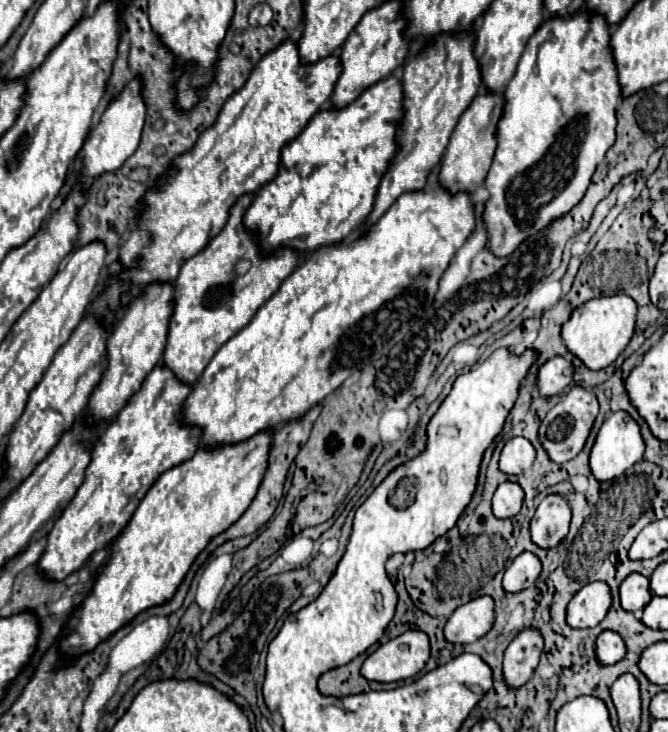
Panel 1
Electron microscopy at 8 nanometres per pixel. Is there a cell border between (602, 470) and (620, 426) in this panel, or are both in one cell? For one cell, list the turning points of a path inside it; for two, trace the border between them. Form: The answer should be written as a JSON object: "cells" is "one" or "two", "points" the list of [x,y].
{"cells":"one","points":[[613,449]]}

